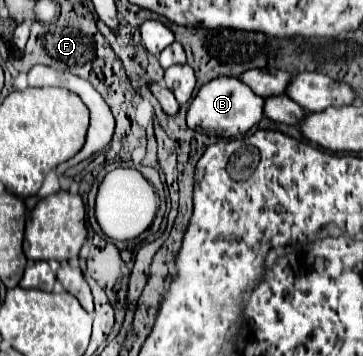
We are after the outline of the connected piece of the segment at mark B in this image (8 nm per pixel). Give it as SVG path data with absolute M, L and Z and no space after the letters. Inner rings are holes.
M220 76L210 80L198 90L198 94L194 96L188 108L186 120L188 126L196 132L220 136L220 138L232 138L238 134L246 134L254 124L262 120L262 106L264 106L264 98L256 96L246 84L242 84L236 78Z

